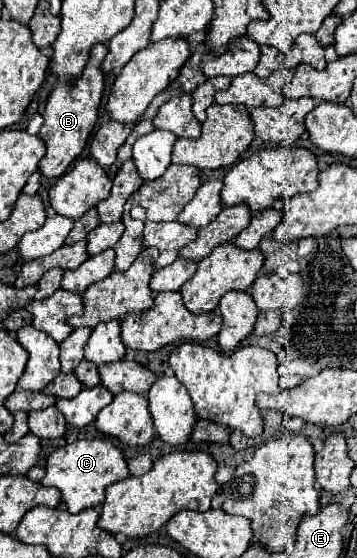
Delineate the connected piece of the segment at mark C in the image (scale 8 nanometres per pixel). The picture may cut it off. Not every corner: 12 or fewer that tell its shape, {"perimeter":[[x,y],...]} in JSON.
{"perimeter":[[109,438],[77,440],[47,458],[41,482],[77,514],[129,476]]}

